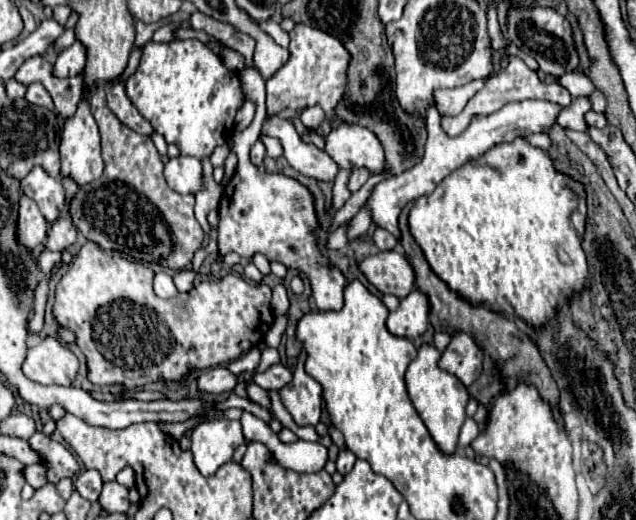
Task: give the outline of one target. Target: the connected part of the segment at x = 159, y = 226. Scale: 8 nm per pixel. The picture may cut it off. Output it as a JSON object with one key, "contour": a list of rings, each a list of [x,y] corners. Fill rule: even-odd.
{"contour":[[[97,85],[97,93],[89,97],[89,103],[101,135],[101,155],[105,161],[105,171],[97,181],[79,187],[79,191],[71,199],[69,215],[75,227],[85,239],[97,243],[105,251],[119,251],[135,261],[159,263],[161,267],[169,267],[173,271],[185,269],[191,263],[193,253],[201,247],[205,235],[193,215],[195,195],[181,195],[167,187],[167,181],[163,177],[163,161],[151,137],[131,131],[109,111],[109,107],[105,105],[105,85]]]}

